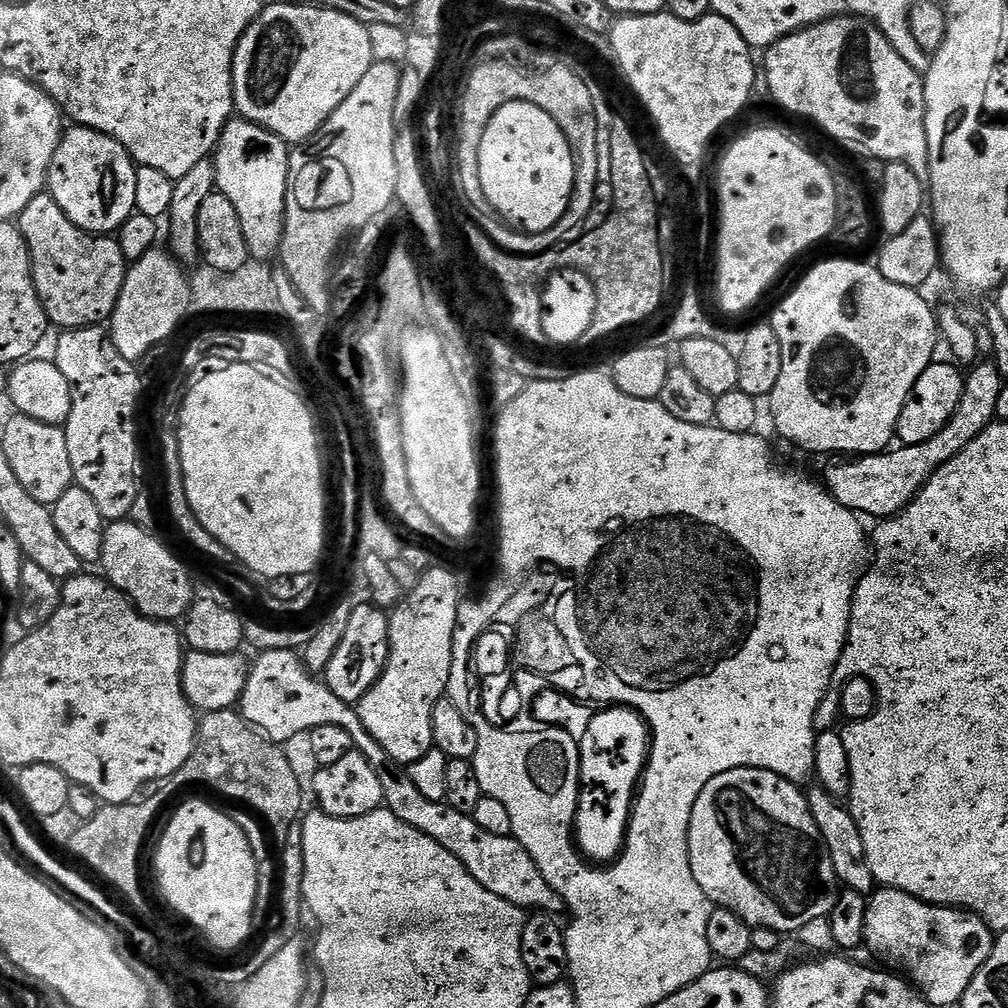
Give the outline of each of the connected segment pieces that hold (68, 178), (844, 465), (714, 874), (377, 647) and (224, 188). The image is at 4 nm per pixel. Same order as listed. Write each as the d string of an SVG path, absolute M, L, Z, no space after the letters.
M72 126L65 131L48 167L47 195L62 206L66 218L84 232L116 234L136 211L134 182L137 165L114 138L93 128Z
M977 363L971 369L973 372L967 373L964 393L958 402L958 410L954 410L954 418L950 418L947 426L934 434L934 438L926 438L926 442L921 444L906 444L875 452L873 456L849 455L847 458L829 459L832 461L829 462L823 479L834 499L865 517L897 516L921 492L924 483L942 465L950 462L950 458L954 458L962 450L966 450L966 446L970 446L970 442L974 442L974 438L981 436L996 420L996 403L1002 383L1000 372L995 363L982 363Z
M739 768L726 774L718 774L698 794L698 802L694 802L694 810L690 814L690 830L688 831L688 853L690 854L690 870L694 870L694 878L698 886L717 908L729 908L736 912L753 928L769 928L781 934L799 933L806 922L814 922L814 918L825 918L832 910L832 902L838 892L838 881L834 874L834 862L830 862L828 848L824 844L822 834L818 830L818 822L814 822L814 814L810 814L808 797L797 785L786 778L774 774L770 770L757 768Z
M371 602L356 604L350 614L350 622L346 626L346 634L342 634L342 642L338 650L334 650L334 658L330 658L326 669L326 683L338 698L347 704L355 705L378 682L388 664L388 621L389 613L377 608Z
M233 118L224 127L216 144L215 191L226 194L234 210L238 210L238 222L242 222L242 234L246 238L251 259L268 262L279 253L284 233L284 211L288 189L289 145L270 130L243 118Z

